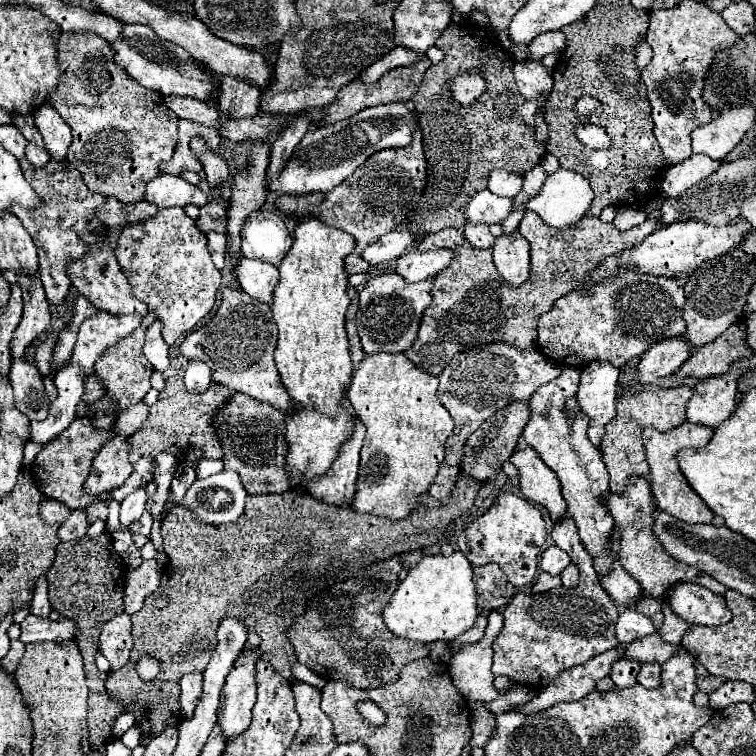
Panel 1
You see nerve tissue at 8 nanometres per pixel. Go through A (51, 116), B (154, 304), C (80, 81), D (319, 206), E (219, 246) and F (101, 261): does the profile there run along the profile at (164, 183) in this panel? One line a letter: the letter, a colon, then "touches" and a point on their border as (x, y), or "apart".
A: apart
B: touches (170, 207)
C: touches (147, 183)
D: apart
E: apart
F: apart

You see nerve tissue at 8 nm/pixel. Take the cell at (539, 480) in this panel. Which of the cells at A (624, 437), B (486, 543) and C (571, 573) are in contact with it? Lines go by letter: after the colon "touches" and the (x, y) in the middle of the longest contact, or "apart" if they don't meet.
A: apart
B: touches (528, 499)
C: apart

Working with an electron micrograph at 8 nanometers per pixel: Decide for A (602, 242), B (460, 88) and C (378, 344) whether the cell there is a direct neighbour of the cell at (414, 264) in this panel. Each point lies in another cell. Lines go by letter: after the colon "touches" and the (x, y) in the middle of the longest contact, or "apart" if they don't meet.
A: touches (440, 247)
B: apart
C: touches (410, 281)

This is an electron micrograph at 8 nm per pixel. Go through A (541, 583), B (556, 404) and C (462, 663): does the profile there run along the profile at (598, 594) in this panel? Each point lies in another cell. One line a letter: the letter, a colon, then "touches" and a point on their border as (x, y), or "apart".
A: touches (546, 591)
B: touches (583, 545)
C: touches (493, 642)

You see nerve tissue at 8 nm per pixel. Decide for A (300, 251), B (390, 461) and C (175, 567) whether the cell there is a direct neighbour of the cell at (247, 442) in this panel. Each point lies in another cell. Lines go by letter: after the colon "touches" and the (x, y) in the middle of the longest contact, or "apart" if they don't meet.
A: touches (287, 452)
B: apart
C: touches (268, 493)

